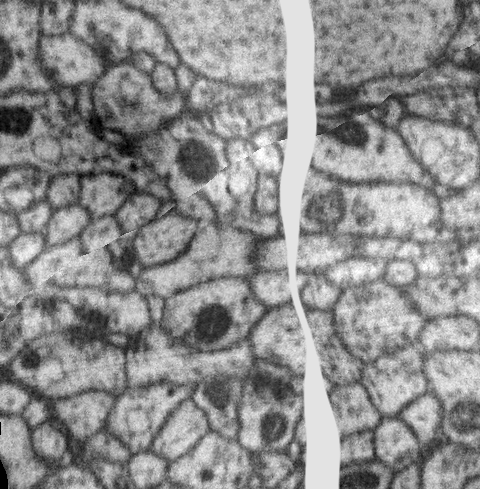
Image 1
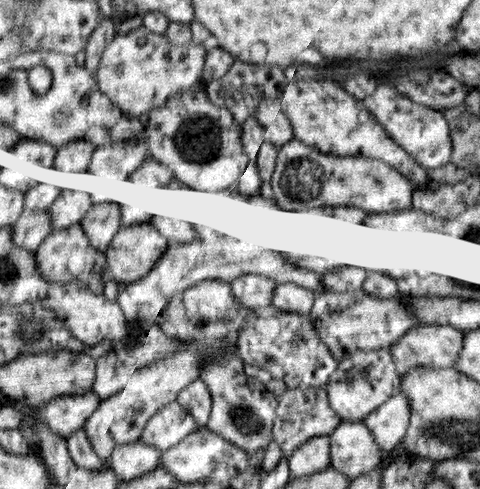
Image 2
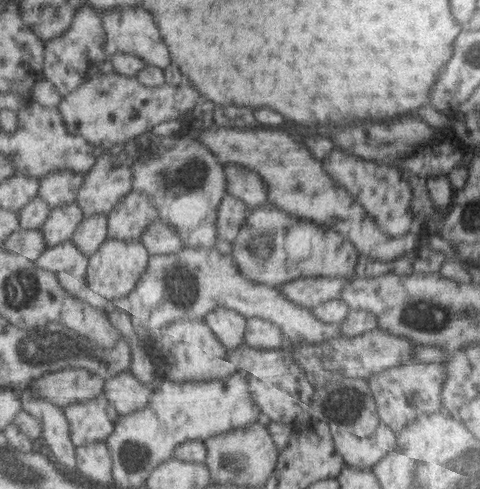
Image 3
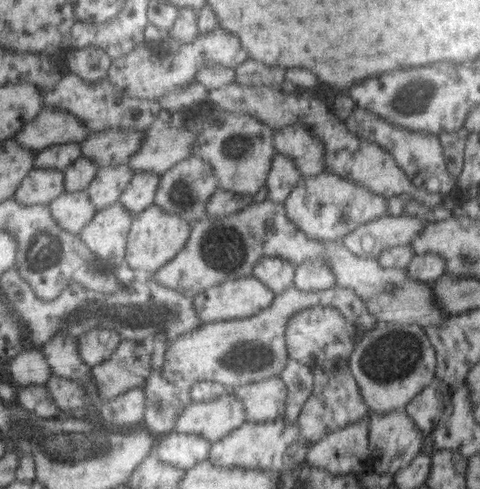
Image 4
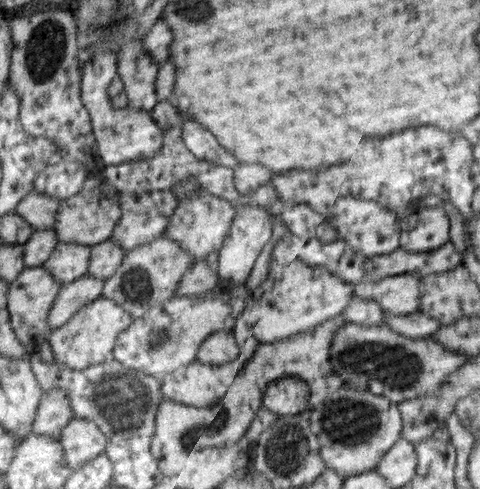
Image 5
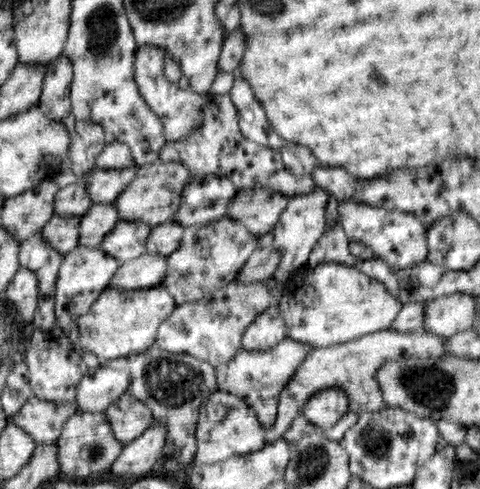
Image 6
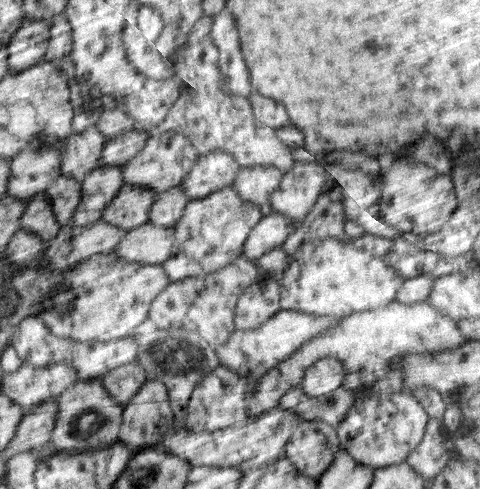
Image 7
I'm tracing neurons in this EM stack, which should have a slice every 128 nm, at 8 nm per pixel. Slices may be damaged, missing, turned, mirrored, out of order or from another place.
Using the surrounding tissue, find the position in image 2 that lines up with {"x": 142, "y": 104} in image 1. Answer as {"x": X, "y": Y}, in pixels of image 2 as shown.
{"x": 152, "y": 73}

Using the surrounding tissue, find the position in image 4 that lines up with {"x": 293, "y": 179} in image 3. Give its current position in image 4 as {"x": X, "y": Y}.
{"x": 326, "y": 139}

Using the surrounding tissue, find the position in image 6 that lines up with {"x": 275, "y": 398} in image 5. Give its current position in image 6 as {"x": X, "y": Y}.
{"x": 304, "y": 413}

